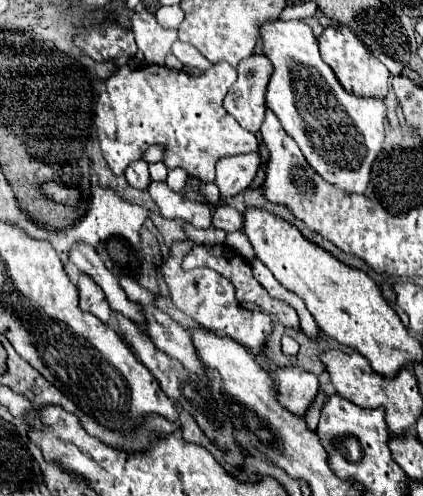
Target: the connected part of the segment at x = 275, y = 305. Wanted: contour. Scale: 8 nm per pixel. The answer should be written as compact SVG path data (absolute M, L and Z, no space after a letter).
M199 244L199 246L193 246L193 248L189 250L189 254L183 256L181 268L183 268L183 270L191 270L191 268L199 268L199 266L213 268L215 272L219 272L221 276L225 276L225 278L235 286L235 296L237 296L239 302L253 302L253 304L257 304L261 310L265 310L267 314L275 314L283 326L291 326L293 330L301 330L297 312L295 312L287 302L277 300L277 298L271 298L269 292L255 280L249 262L247 262L237 250L233 250L231 246L227 246L227 244L215 244L215 246Z

